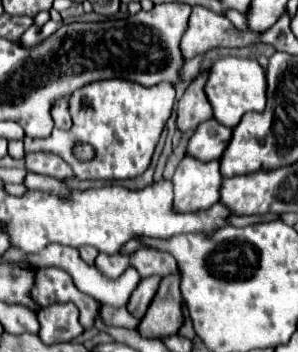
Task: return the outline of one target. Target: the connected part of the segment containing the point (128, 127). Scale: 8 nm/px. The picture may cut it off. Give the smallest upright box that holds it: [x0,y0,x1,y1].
[24,80,174,180]

